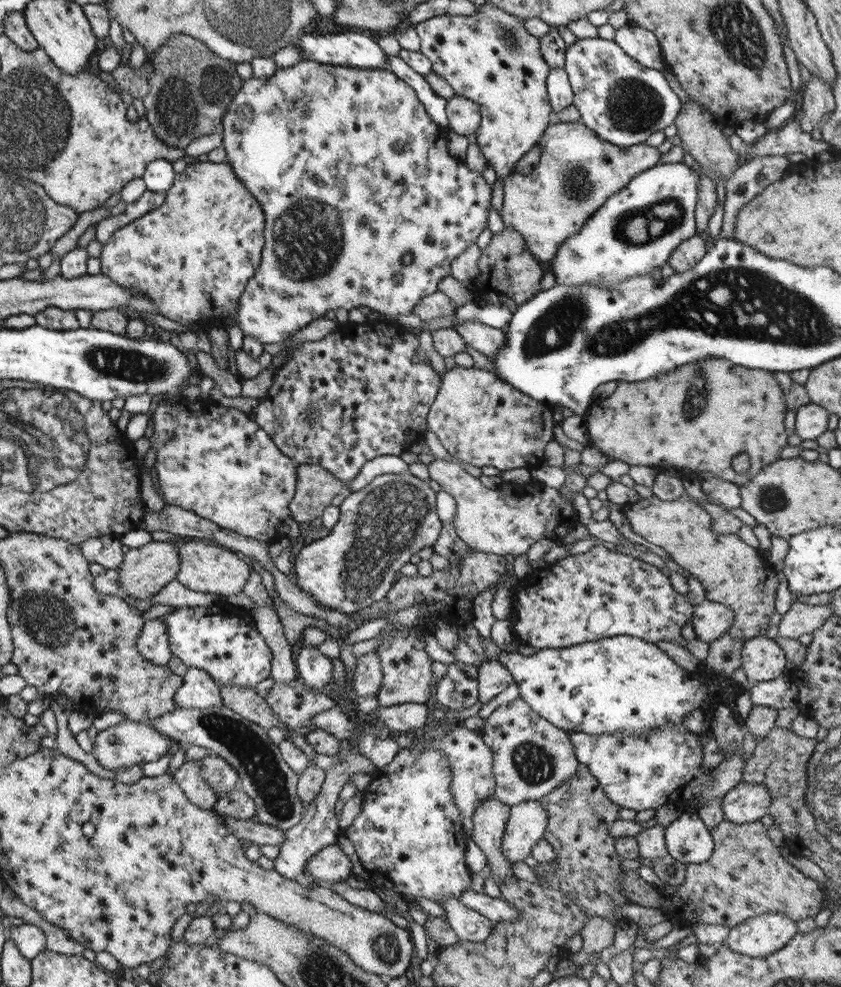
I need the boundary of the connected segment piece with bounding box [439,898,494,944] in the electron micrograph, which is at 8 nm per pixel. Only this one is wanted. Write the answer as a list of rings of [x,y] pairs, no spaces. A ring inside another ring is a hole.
[[[444,898],[439,902],[446,913],[446,922],[458,935],[460,941],[474,944],[486,941],[490,932],[494,932],[494,923],[487,916],[464,906],[456,898]]]

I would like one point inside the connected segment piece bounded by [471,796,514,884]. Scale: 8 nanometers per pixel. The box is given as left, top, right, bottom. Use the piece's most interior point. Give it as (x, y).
(490, 817)

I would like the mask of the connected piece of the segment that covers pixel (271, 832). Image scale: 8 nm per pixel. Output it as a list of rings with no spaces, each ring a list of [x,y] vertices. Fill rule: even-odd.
[[[222,815],[222,818],[224,818],[225,827],[230,832],[235,832],[234,835],[242,841],[247,840],[258,846],[266,844],[280,846],[284,842],[285,831],[272,825],[264,824],[256,819],[242,820],[225,815]]]

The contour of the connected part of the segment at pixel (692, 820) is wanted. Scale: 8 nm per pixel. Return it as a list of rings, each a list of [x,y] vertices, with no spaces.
[[[688,810],[665,828],[665,843],[672,859],[686,866],[706,863],[715,845],[697,812]]]

